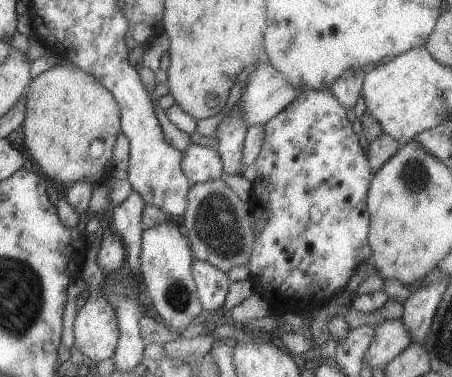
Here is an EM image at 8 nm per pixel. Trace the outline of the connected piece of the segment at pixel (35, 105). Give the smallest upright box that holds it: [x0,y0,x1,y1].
[23,61,122,192]

